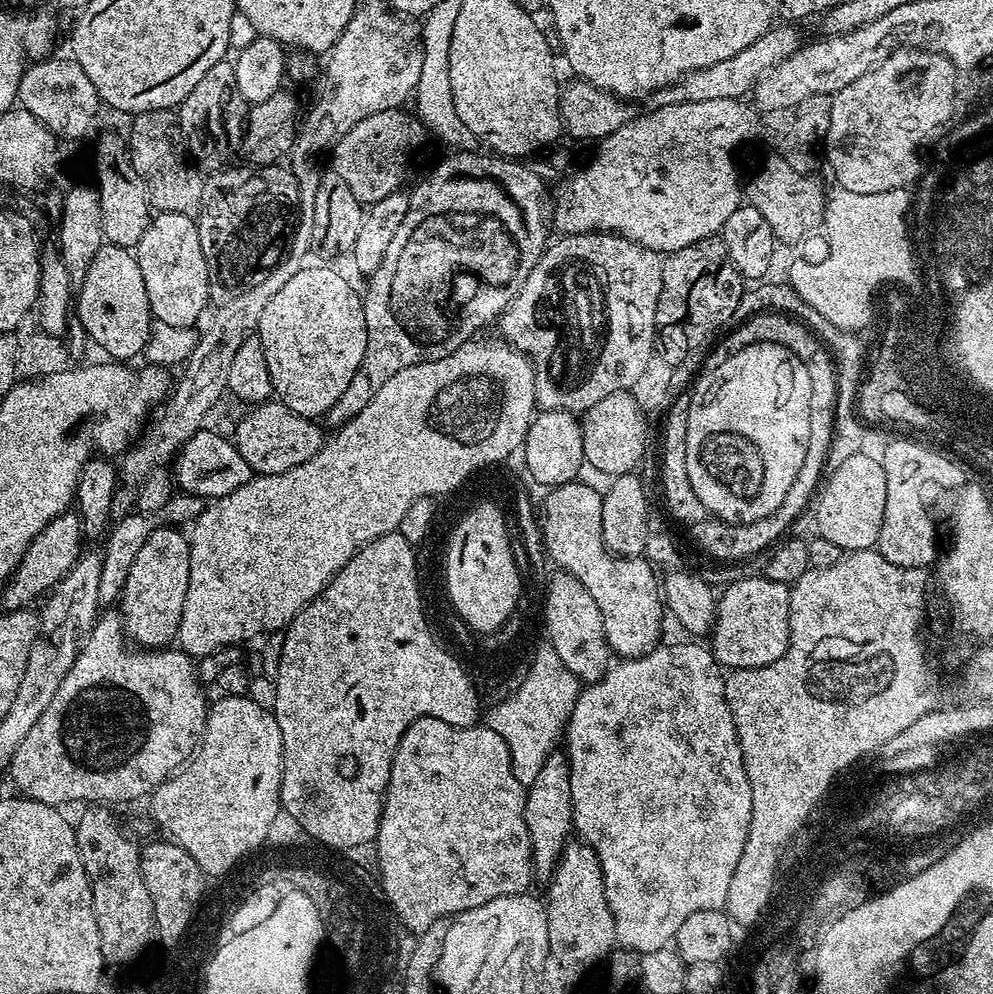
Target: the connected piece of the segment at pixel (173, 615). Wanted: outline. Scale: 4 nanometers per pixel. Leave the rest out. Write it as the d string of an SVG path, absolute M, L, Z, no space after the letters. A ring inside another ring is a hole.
M157 526L138 551L130 567L123 592L118 599L118 611L125 633L133 645L144 650L163 650L177 639L182 622L182 606L190 586L190 552L187 535L176 526Z

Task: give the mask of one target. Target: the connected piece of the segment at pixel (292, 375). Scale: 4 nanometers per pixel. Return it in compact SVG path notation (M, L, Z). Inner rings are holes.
M307 266L300 273L295 274L279 291L274 298L266 305L266 310L262 313L261 321L258 322L255 335L260 337L262 342L262 350L266 350L266 366L270 366L270 382L272 383L272 391L275 399L286 405L290 410L294 410L294 414L302 414L309 418L323 417L329 410L330 406L334 406L334 402L338 402L338 398L342 398L342 394L346 391L346 386L350 386L350 382L354 378L354 374L358 370L358 366L362 366L362 358L366 354L366 338L368 331L366 330L366 318L364 317L364 302L361 293L352 289L352 284L340 272L335 272L332 268L314 268L315 266Z

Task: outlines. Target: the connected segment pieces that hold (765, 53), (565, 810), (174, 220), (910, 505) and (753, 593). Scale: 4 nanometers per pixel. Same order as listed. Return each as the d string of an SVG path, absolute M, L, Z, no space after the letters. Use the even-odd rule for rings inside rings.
M784 22L780 26L781 28L779 26L769 28L766 34L762 34L762 38L758 38L758 42L754 42L750 46L746 46L746 50L734 54L734 58L725 58L723 62L714 62L714 66L687 72L676 83L670 84L666 88L656 89L650 96L651 107L661 108L667 104L685 104L686 102L710 102L710 98L739 100L745 97L747 91L749 93L759 84L761 76L765 76L775 64L782 62L802 46L802 39L800 40L799 34L792 29L795 27L791 23Z
M554 750L543 763L538 777L527 787L524 799L524 817L530 831L533 871L537 879L549 879L555 873L560 855L571 839L574 830L572 804L567 755Z
M156 212L148 224L146 234L142 234L142 238L136 243L134 255L146 282L146 292L150 298L153 317L166 326L193 327L197 323L195 320L203 314L204 307L210 304L208 263L206 262L206 254L202 252L199 223L186 214Z
M920 440L890 441L884 448L882 463L886 470L886 514L882 514L882 530L875 549L894 566L927 569L938 560L932 495L943 488L955 489L965 479L964 472L950 457Z
M744 574L740 581L727 585L723 592L716 606L716 620L710 633L712 657L716 663L721 669L735 670L770 666L770 662L778 662L778 658L786 654L788 642L792 639L789 585L772 581L764 574Z

